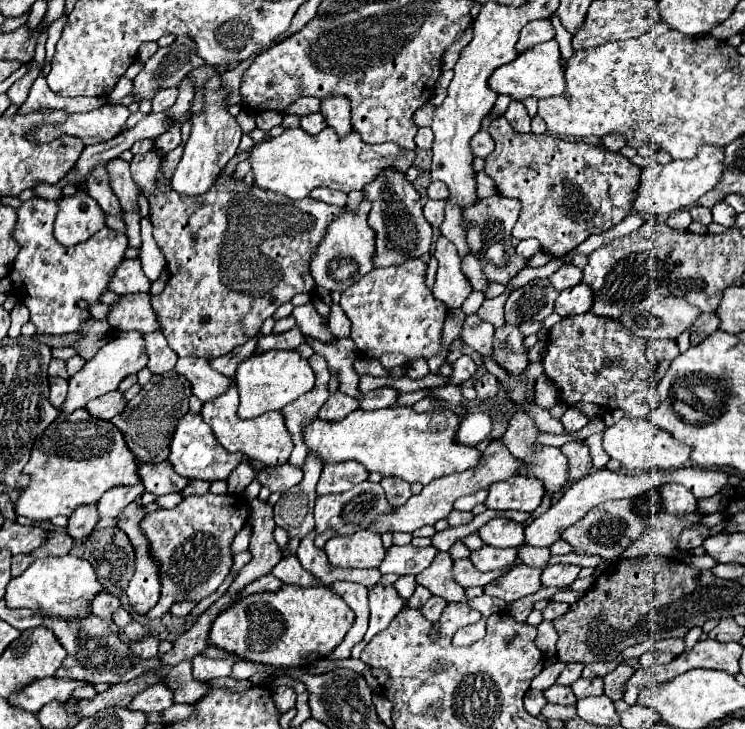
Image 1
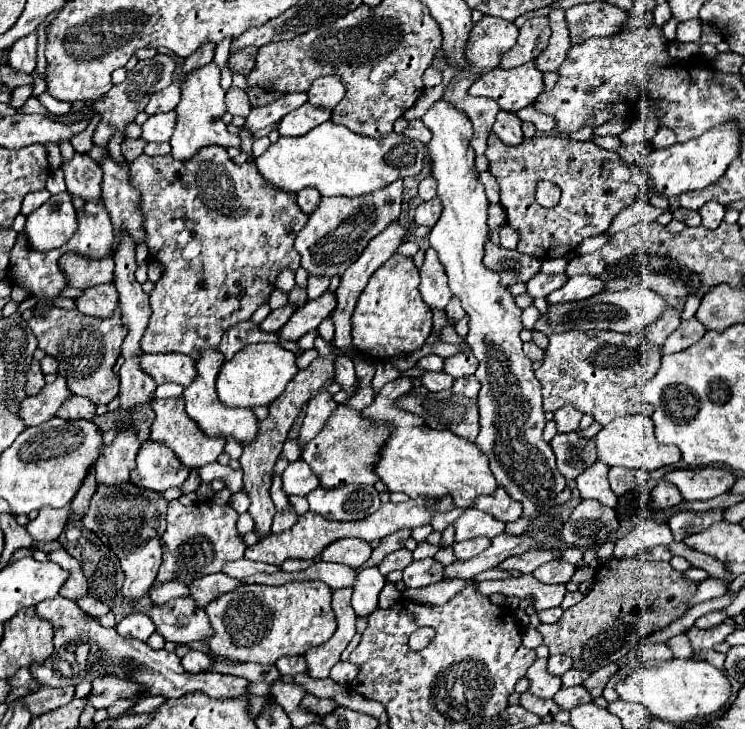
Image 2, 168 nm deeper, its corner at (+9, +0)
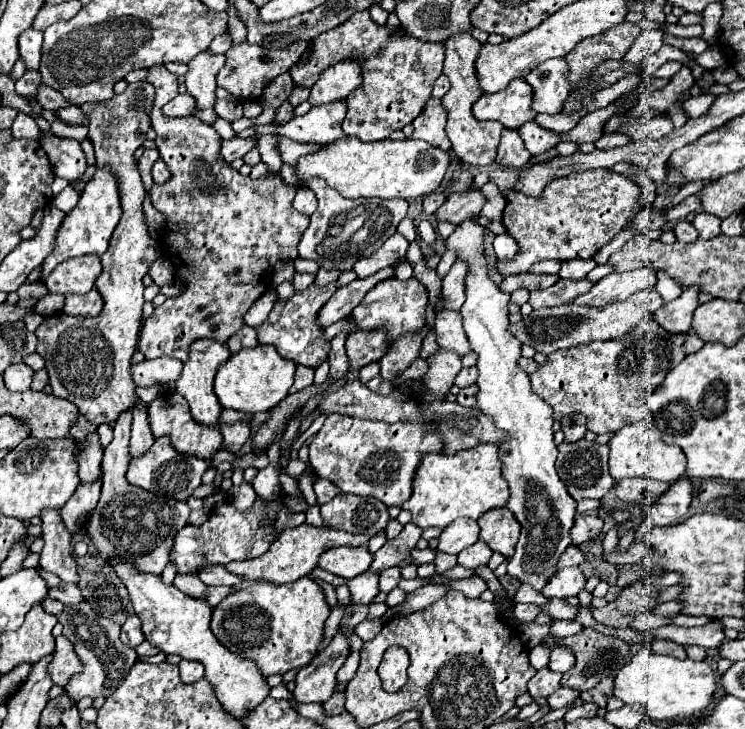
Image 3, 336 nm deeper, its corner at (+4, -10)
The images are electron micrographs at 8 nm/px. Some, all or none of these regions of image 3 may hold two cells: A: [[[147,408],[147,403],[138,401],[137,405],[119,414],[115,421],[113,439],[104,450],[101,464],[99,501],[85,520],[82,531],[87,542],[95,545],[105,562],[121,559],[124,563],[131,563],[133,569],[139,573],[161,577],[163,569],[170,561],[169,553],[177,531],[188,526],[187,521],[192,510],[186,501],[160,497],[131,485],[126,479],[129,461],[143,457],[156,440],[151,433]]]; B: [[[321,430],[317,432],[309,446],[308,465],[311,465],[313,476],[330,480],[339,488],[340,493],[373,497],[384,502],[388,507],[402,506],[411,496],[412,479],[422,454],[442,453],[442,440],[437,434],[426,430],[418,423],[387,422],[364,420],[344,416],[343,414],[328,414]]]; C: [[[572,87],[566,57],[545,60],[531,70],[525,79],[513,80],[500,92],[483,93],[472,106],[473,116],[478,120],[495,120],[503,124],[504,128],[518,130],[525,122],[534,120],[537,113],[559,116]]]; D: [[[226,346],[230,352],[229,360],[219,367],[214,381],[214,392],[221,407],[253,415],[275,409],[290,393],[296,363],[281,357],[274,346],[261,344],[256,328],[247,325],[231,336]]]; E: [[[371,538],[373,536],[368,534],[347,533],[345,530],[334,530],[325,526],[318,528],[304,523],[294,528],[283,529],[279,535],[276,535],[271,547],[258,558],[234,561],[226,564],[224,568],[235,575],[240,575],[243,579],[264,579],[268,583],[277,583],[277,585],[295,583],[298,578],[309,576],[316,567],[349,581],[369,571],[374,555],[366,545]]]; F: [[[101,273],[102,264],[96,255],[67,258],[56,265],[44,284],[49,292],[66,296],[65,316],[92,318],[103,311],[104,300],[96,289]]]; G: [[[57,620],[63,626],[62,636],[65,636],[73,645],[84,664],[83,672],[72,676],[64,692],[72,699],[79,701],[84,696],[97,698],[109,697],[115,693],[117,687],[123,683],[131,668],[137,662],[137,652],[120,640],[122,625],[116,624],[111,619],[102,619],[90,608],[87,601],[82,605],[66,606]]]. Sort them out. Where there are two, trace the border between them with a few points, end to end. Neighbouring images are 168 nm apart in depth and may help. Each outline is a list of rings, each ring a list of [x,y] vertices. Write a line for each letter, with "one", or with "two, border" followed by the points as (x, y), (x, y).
A: two, border (136, 405), (131, 414), (127, 446), (127, 458), (129, 460)
B: one
C: two, border (525, 79), (532, 88), (531, 106), (538, 112)
D: two, border (259, 342), (251, 348), (243, 348), (230, 355)
E: two, border (366, 546), (338, 545), (331, 547), (318, 558), (318, 566)
F: two, border (95, 289), (92, 288), (82, 294), (71, 293), (65, 295)
G: one

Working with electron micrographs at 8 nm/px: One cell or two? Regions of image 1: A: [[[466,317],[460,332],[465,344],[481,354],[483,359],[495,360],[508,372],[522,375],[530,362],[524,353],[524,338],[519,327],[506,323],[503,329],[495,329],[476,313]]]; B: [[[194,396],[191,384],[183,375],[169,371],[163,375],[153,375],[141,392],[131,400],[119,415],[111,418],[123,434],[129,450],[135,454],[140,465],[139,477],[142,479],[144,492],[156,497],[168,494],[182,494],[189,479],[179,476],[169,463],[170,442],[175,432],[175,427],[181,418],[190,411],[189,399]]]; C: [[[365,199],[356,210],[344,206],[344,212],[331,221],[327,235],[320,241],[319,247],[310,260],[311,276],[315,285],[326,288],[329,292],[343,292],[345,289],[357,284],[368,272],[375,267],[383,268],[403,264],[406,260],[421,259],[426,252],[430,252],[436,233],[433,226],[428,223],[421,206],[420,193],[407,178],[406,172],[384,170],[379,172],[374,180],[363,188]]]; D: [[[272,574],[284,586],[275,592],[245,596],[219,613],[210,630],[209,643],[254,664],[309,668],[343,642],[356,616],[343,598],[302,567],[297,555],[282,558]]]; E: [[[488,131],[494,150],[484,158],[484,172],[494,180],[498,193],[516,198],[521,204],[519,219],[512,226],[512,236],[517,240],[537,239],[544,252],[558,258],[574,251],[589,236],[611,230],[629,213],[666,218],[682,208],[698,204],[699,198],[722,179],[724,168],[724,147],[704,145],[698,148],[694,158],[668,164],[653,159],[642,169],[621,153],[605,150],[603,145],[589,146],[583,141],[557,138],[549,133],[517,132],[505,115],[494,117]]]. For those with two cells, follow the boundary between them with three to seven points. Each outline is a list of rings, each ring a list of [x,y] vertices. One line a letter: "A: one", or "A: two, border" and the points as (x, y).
A: two, border (495, 329), (491, 349), (493, 352), (492, 359)
B: two, border (167, 461), (163, 460), (158, 463), (143, 463), (140, 465)
C: two, border (365, 199), (370, 202), (366, 219), (367, 225), (374, 233), (373, 263), (376, 266)
D: two, border (284, 584), (303, 585), (321, 585)
E: two, border (642, 169), (637, 191), (630, 212)

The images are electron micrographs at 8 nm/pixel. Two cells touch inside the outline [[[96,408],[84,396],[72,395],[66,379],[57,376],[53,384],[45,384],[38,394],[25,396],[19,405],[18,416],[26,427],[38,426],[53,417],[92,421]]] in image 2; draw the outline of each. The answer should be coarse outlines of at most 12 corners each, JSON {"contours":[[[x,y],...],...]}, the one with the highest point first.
{"contours":[[[57,376],[25,396],[19,419],[26,427],[47,422],[72,392]],[[72,395],[55,417],[92,421],[96,406],[84,396]]]}

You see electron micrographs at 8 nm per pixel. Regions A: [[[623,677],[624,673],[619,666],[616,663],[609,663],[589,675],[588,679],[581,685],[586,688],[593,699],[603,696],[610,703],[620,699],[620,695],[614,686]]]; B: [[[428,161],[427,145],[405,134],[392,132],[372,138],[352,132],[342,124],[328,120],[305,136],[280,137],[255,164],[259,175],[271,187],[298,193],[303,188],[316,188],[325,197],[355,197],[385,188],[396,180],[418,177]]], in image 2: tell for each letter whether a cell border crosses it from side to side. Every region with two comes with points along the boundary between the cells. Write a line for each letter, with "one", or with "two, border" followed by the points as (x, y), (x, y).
A: two, border (620, 670), (615, 672), (607, 681), (602, 690), (603, 695)
B: one

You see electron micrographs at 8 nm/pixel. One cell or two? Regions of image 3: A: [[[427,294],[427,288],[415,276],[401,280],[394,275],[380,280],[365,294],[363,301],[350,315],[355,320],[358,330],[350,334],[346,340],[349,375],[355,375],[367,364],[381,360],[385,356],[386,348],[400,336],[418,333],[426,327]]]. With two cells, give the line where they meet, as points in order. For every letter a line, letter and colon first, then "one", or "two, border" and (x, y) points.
A: two, border (358, 329), (380, 330), (384, 334), (385, 348)

